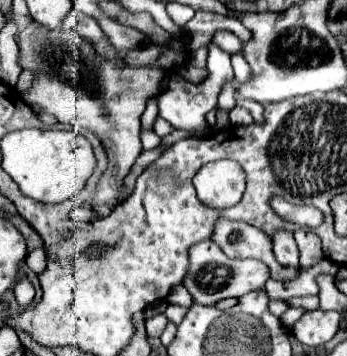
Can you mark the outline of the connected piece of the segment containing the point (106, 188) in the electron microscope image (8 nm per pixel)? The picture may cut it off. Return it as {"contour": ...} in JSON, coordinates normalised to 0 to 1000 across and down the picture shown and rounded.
{"contour":[[[104,62],[81,67],[58,90],[58,112],[52,118],[58,118],[52,124],[52,135],[58,135],[58,185],[81,191],[81,197],[98,197],[110,208],[98,242],[63,275],[75,275],[86,298],[110,292],[115,303],[127,303],[127,315],[156,320],[173,343],[236,348],[236,354],[271,365],[277,382],[305,410],[317,466],[300,483],[271,556],[259,556],[248,573],[265,579],[282,596],[282,612],[311,607],[323,584],[300,584],[300,579],[340,556],[340,545],[352,534],[352,500],[369,489],[369,478],[380,472],[380,461],[392,455],[392,444],[409,427],[409,404],[403,404],[403,326],[409,326],[409,315],[421,303],[421,281],[432,270],[444,270],[450,258],[461,258],[467,225],[473,225],[478,208],[467,197],[450,197],[450,191],[375,191],[357,174],[352,174],[346,191],[334,191],[329,180],[294,169],[277,152],[277,140],[254,118],[225,107],[213,90],[179,84],[179,79],[133,84],[115,67],[104,67]]]}

